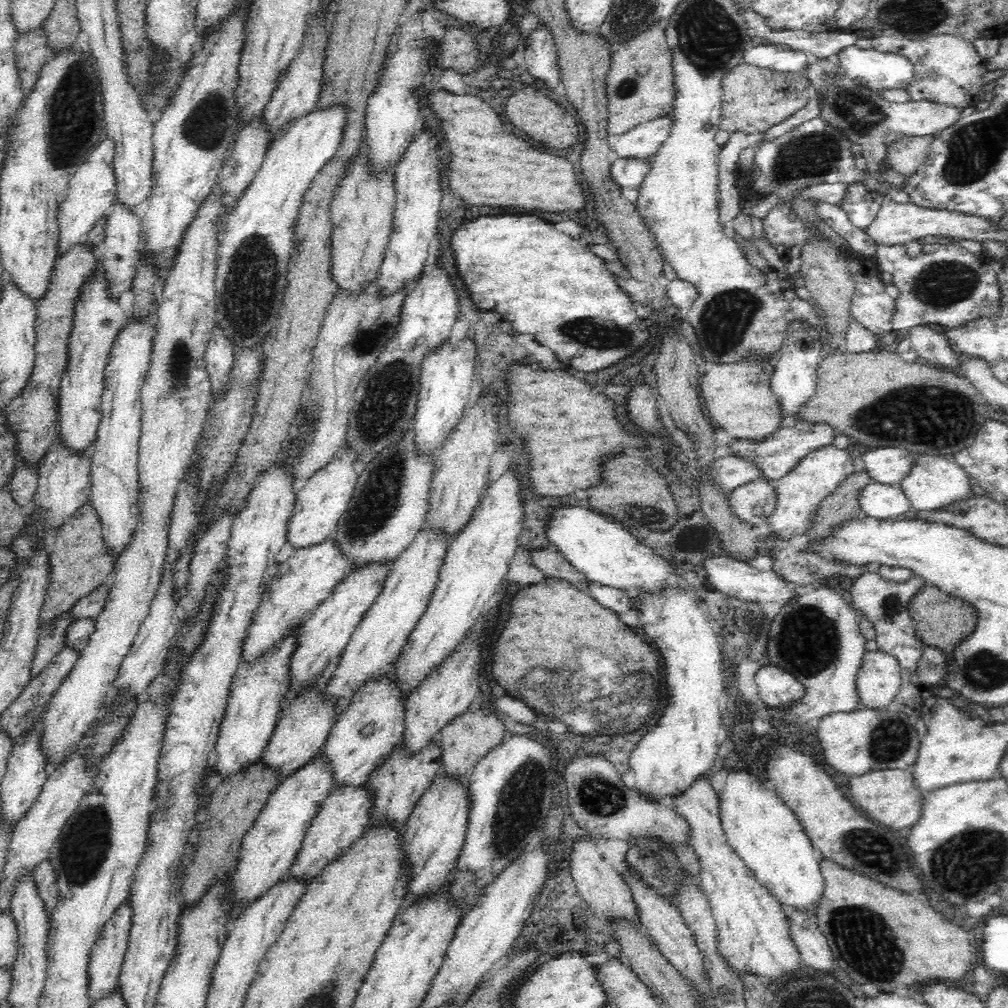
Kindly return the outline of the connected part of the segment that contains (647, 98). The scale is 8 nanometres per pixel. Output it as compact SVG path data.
M656 19L636 36L618 45L606 76L608 91L608 134L621 135L641 122L672 113L676 98L676 77L672 49L666 40L669 19Z

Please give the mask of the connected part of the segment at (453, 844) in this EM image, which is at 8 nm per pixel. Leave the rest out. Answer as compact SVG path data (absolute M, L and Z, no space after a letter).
M438 773L433 776L429 782L428 788L424 789L422 796L416 801L414 810L410 813L403 836L405 836L405 852L409 854L409 862L414 865L415 874L413 875L412 883L409 885L409 894L406 900L402 902L402 908L407 907L414 899L418 897L428 896L432 892L436 892L443 884L447 883L450 872L455 867L462 853L468 828L471 824L472 811L472 795L470 795L470 780L460 775L444 775Z

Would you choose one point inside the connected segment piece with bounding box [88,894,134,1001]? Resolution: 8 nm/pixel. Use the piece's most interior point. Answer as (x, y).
(108, 954)

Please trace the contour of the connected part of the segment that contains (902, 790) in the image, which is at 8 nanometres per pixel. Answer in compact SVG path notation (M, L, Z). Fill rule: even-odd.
M912 768L871 770L854 776L850 784L850 795L854 804L861 809L869 819L890 828L914 827L923 816L924 794L916 785Z

